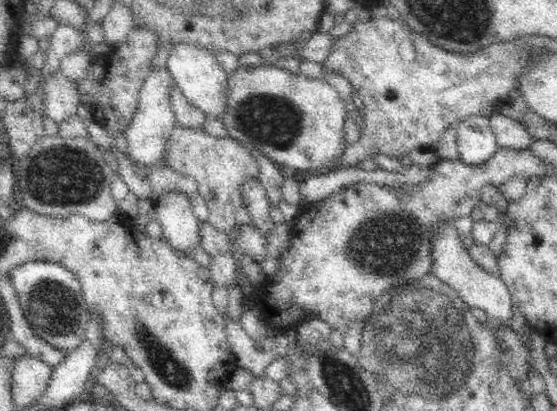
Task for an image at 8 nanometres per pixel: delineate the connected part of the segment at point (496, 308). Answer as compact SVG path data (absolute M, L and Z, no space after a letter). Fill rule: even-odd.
M447 224L437 230L435 241L433 242L434 267L432 274L438 278L447 287L450 287L456 297L471 309L481 309L487 319L496 319L501 328L512 327L514 319L513 301L505 286L505 283L499 278L499 274L490 275L481 267L478 267L472 260L469 252L464 248L464 244L456 236L456 227L454 224Z

